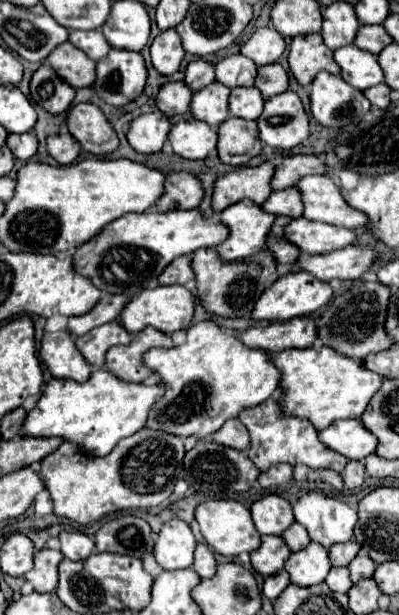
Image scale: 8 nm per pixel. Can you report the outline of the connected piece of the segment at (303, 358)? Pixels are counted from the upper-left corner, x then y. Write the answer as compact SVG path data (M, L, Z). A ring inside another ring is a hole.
M322 346L320 350L316 350L316 348L284 350L282 354L272 358L272 364L282 374L280 376L280 410L282 410L282 414L286 418L296 416L296 418L308 420L308 422L314 424L314 428L318 432L324 430L326 426L330 426L334 420L358 418L366 410L372 394L376 394L376 390L382 386L382 380L376 374L372 374L368 368L364 368L362 362L344 358L342 354L336 354L336 350L332 350L328 346Z

